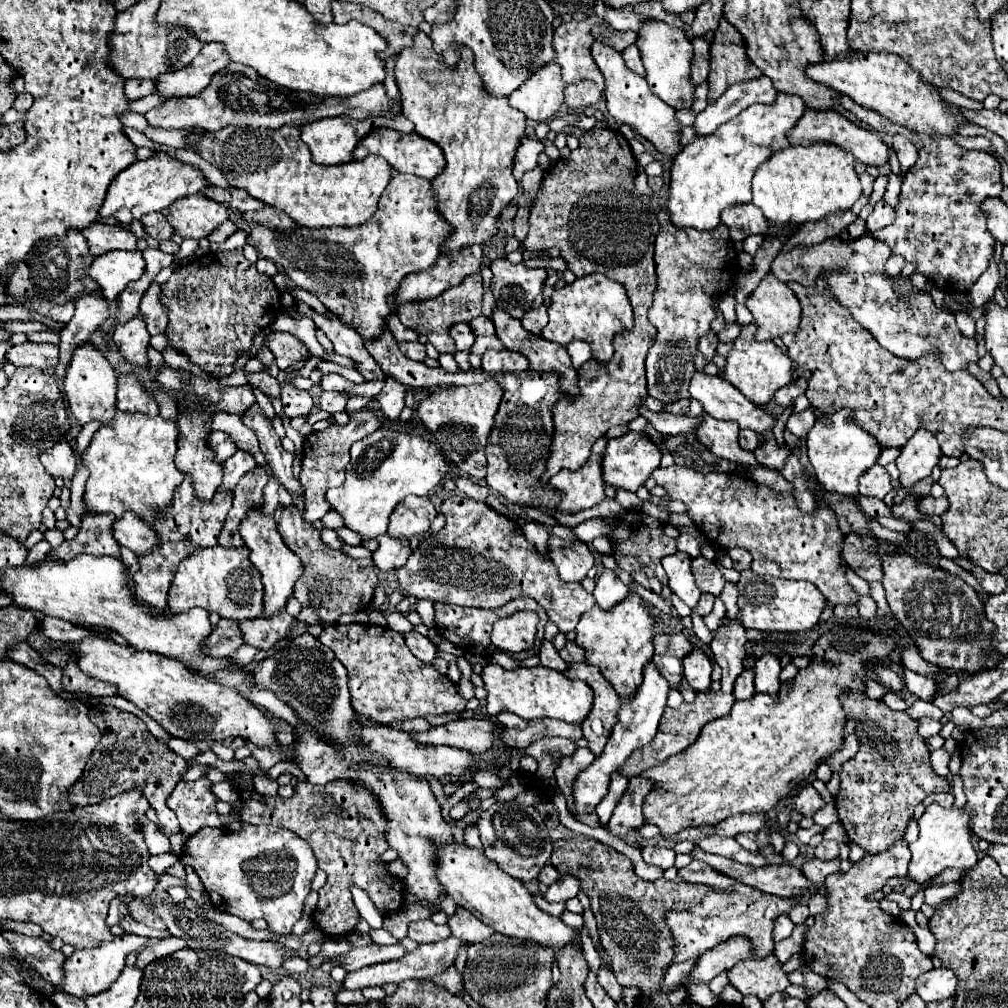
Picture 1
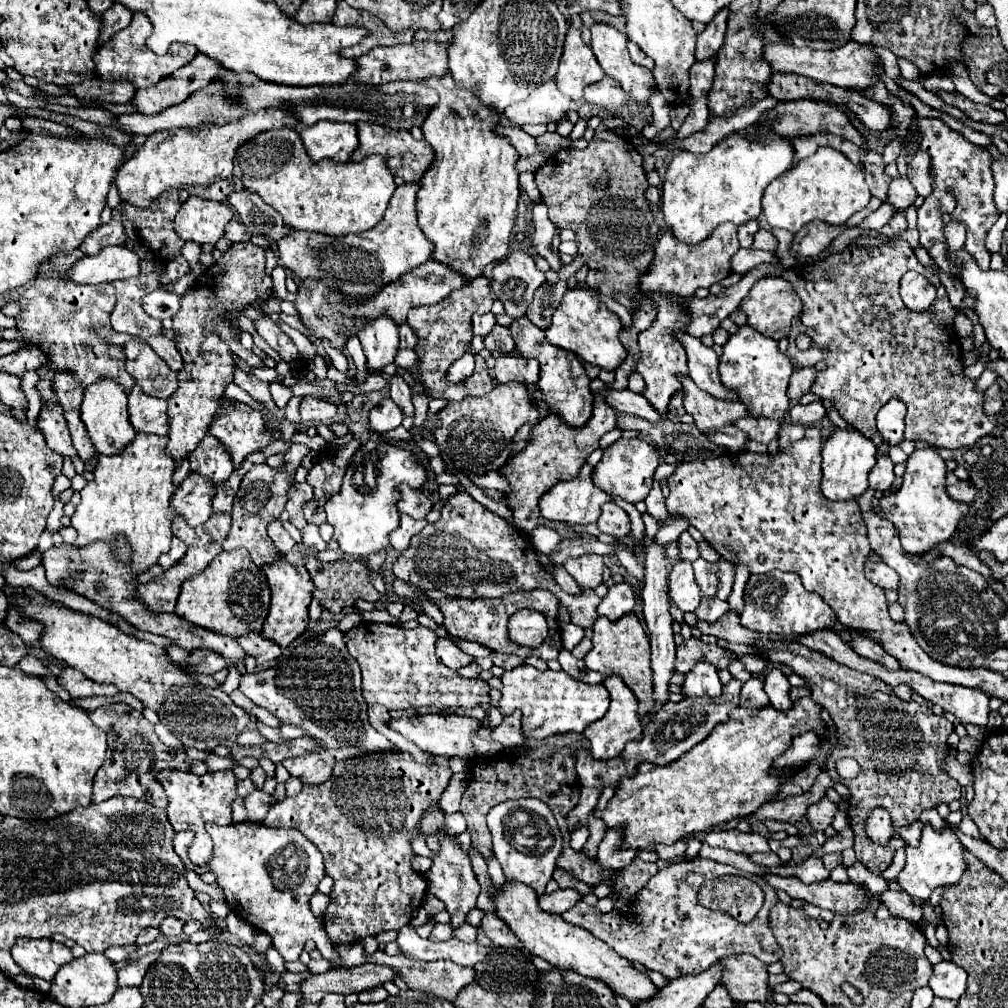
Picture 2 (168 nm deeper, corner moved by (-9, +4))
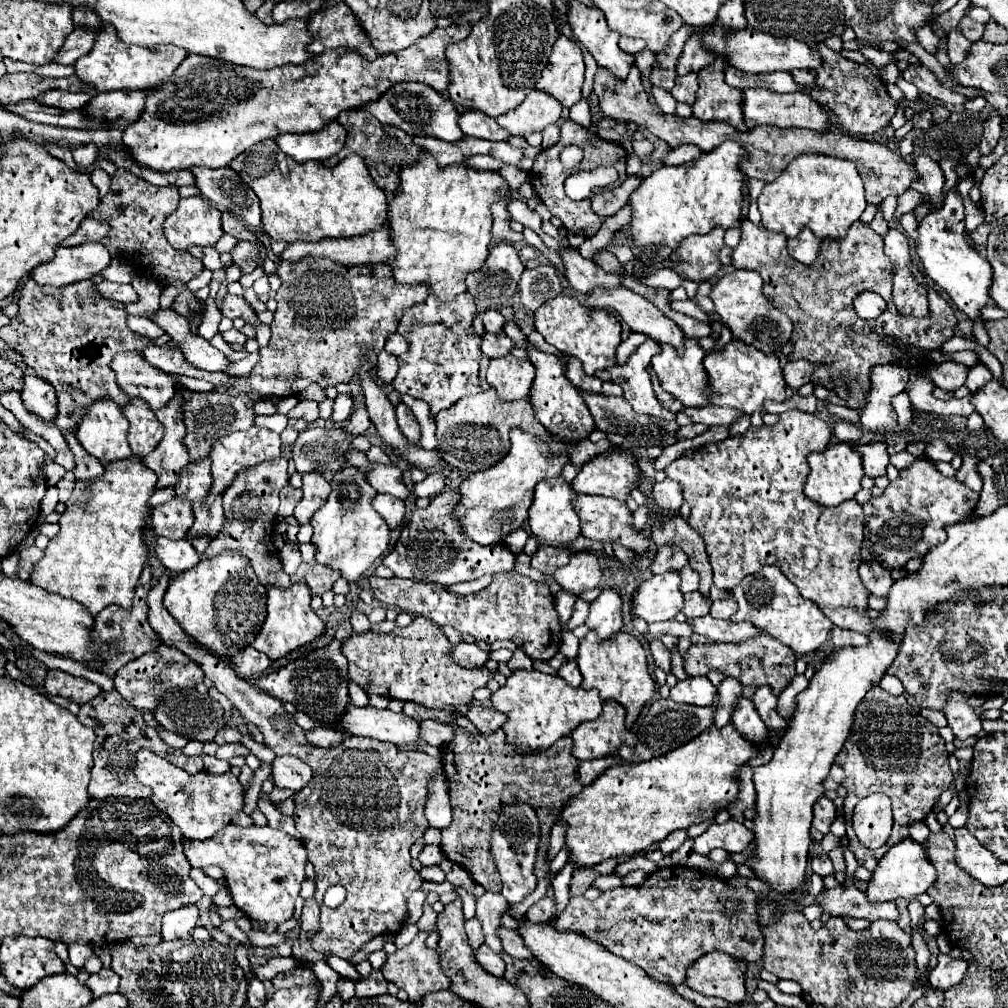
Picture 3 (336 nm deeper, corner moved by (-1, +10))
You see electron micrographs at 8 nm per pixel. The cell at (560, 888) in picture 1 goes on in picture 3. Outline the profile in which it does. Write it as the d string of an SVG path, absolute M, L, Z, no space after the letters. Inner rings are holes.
M542 896L524 916L530 922L548 922L554 918L554 910L556 910L556 898Z

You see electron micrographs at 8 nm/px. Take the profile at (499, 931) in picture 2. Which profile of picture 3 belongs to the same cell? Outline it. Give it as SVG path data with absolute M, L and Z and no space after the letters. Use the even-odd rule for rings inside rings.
M500 926L496 934L502 940L502 946L504 946L506 954L510 954L514 958L534 958L532 952L524 946L524 940L520 938L520 934L516 930L508 930L508 928Z

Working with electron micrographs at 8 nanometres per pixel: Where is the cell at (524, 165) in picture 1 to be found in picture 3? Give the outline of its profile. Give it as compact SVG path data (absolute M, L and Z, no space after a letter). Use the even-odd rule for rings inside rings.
M466 110L464 114L460 114L458 126L462 128L466 136L472 136L472 138L482 138L482 140L508 140L510 138L510 134L502 130L494 118L478 110Z

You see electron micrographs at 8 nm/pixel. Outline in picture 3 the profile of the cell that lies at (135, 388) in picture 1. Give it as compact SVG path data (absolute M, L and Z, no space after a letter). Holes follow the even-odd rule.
M132 398L126 404L126 408L122 408L122 412L130 422L128 442L130 442L132 452L138 456L146 456L162 440L164 436L162 424L158 422L156 414L150 412L150 406L138 398Z

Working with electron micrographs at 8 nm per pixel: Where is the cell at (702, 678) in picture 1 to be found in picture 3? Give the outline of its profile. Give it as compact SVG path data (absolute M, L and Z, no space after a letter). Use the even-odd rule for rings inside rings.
M692 676L686 680L678 680L678 684L670 690L670 698L674 702L710 706L716 694L716 686L708 680L708 676Z

